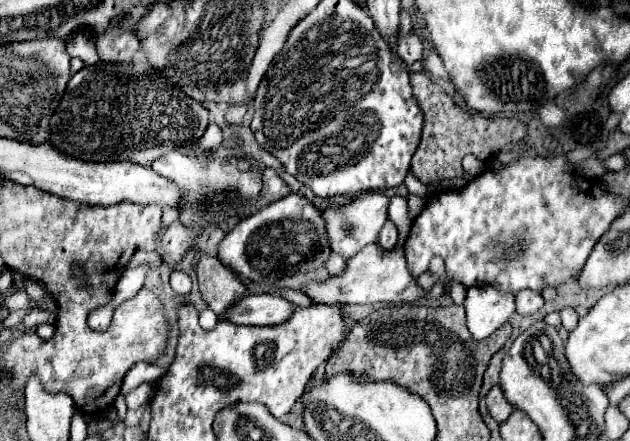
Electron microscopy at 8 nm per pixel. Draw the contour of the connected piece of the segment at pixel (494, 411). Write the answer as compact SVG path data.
M498 384L490 388L490 392L488 392L488 396L486 396L486 404L488 404L490 416L492 416L498 424L502 424L504 420L508 420L508 416L512 414L512 406L510 406L510 402L504 398L502 388L500 388Z

